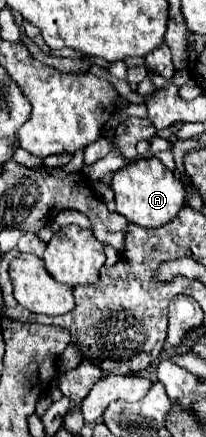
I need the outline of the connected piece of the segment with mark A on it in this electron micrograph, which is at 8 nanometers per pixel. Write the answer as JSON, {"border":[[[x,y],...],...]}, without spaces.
{"border":[[[156,157],[140,159],[128,165],[126,169],[116,171],[112,175],[112,189],[116,193],[116,211],[130,223],[140,225],[144,229],[158,229],[170,223],[184,207],[184,195],[186,195],[180,179]]]}

